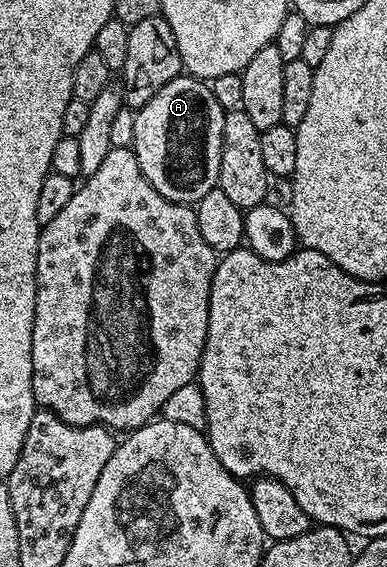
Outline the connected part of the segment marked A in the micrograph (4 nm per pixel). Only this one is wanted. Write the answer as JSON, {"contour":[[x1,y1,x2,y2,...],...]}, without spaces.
{"contour":[[181,73,174,81,170,81,166,85,162,85,162,89,158,89,158,93,154,93,154,97,150,97,150,101,146,101,146,105,142,105,136,111,134,117,134,141,131,149,136,155,136,160,140,166,140,172,146,177,146,181,150,181,150,185,154,185,154,189,158,189,158,193,162,193,162,197,166,197,175,203,186,203,195,205,199,199,206,197,206,193,210,193,210,189,217,186,220,178,220,158,222,157,222,137,224,136,224,108,218,105,218,101,214,101,214,93,211,86,205,80,197,79,195,75]]}

